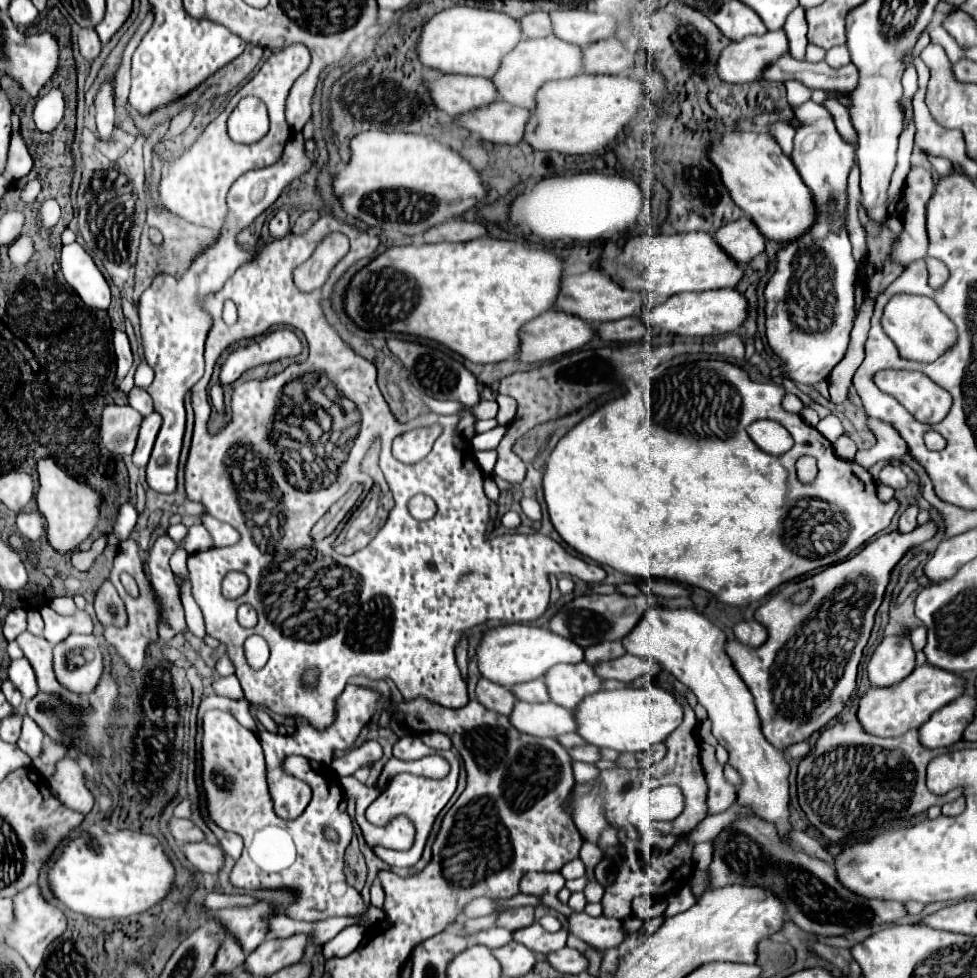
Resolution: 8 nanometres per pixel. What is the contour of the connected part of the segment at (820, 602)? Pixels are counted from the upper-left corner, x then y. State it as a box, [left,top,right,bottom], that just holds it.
[725,524,935,752]

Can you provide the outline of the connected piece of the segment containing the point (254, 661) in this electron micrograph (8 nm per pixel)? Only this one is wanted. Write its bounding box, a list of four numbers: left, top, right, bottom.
[245,636,269,668]

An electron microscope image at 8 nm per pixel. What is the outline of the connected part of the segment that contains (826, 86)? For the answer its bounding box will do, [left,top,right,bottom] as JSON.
[763,56,859,92]

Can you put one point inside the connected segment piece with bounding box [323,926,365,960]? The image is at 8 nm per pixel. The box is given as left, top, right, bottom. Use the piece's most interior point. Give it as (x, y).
(347, 940)

